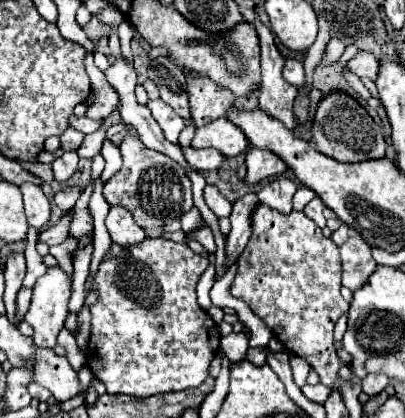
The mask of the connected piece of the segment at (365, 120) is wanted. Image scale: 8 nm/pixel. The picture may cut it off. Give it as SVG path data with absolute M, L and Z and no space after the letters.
M331 93L327 95L313 121L311 129L311 143L325 155L341 163L359 163L369 159L383 159L387 155L387 143L381 133L381 125L377 125L369 113L349 95L345 93Z

